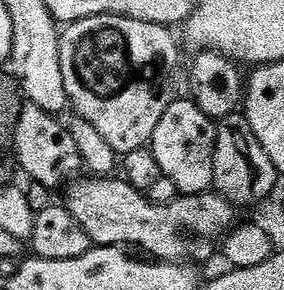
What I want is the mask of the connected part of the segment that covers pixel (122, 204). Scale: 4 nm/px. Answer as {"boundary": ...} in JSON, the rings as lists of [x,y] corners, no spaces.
{"boundary":[[[98,177],[95,181],[82,180],[75,180],[65,190],[64,204],[98,247],[131,245],[134,249],[151,253],[146,255],[159,262],[190,267],[195,264],[193,261],[206,261],[213,253],[217,254],[236,221],[235,206],[213,191],[180,195],[172,203],[155,205],[125,180],[109,181],[106,177]]]}

